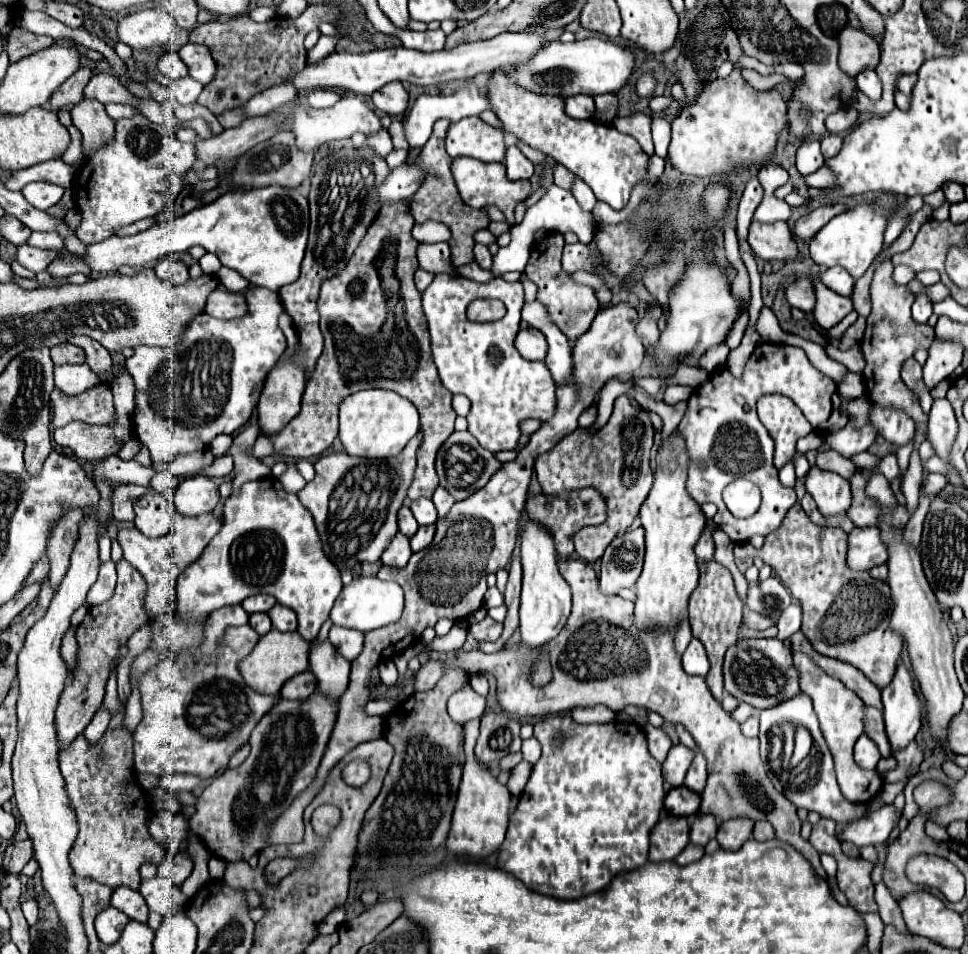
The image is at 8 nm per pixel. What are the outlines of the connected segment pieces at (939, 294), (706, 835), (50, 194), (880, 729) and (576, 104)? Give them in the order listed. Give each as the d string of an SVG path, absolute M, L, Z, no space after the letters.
M937 283L925 288L925 294L931 297L933 301L943 301L945 297L949 297L949 289L943 283Z
M699 813L695 817L695 821L691 823L691 843L705 847L715 835L717 835L717 819L715 819L715 815Z
M31 183L21 189L23 197L27 197L27 201L31 205L35 205L35 209L39 209L39 211L45 211L45 209L57 205L59 199L63 197L63 191L65 191L63 187L51 185L51 183Z
M865 707L863 713L865 713L863 715L863 723L865 723L867 737L871 737L875 741L875 745L879 747L883 757L889 757L891 749L889 749L889 741L887 741L887 735L885 735L883 713L879 709L875 709L875 707Z
M575 95L565 99L565 111L573 119L591 119L595 115L595 103L591 95Z

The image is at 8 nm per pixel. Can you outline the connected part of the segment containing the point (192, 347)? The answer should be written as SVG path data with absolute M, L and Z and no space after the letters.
M249 287L245 297L249 303L249 313L245 317L223 321L201 313L189 323L179 345L171 349L139 345L125 361L137 387L133 413L135 437L149 449L153 461L171 463L181 453L207 451L217 435L231 435L233 431L243 427L249 421L253 409L257 407L267 373L273 369L273 365L279 361L281 353L287 347L285 335L277 325L283 305L275 291L263 287Z

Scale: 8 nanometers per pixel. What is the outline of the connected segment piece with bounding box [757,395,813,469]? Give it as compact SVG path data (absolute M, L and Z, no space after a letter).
M763 395L757 401L757 413L775 441L775 467L781 469L797 453L797 439L811 433L813 427L797 405L785 395Z

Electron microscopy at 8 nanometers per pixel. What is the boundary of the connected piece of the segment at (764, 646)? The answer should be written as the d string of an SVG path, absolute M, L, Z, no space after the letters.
M777 637L773 639L743 639L731 645L725 653L723 663L723 677L725 677L725 691L753 705L755 709L769 709L775 707L799 693L799 673L793 667L793 655L789 647Z

